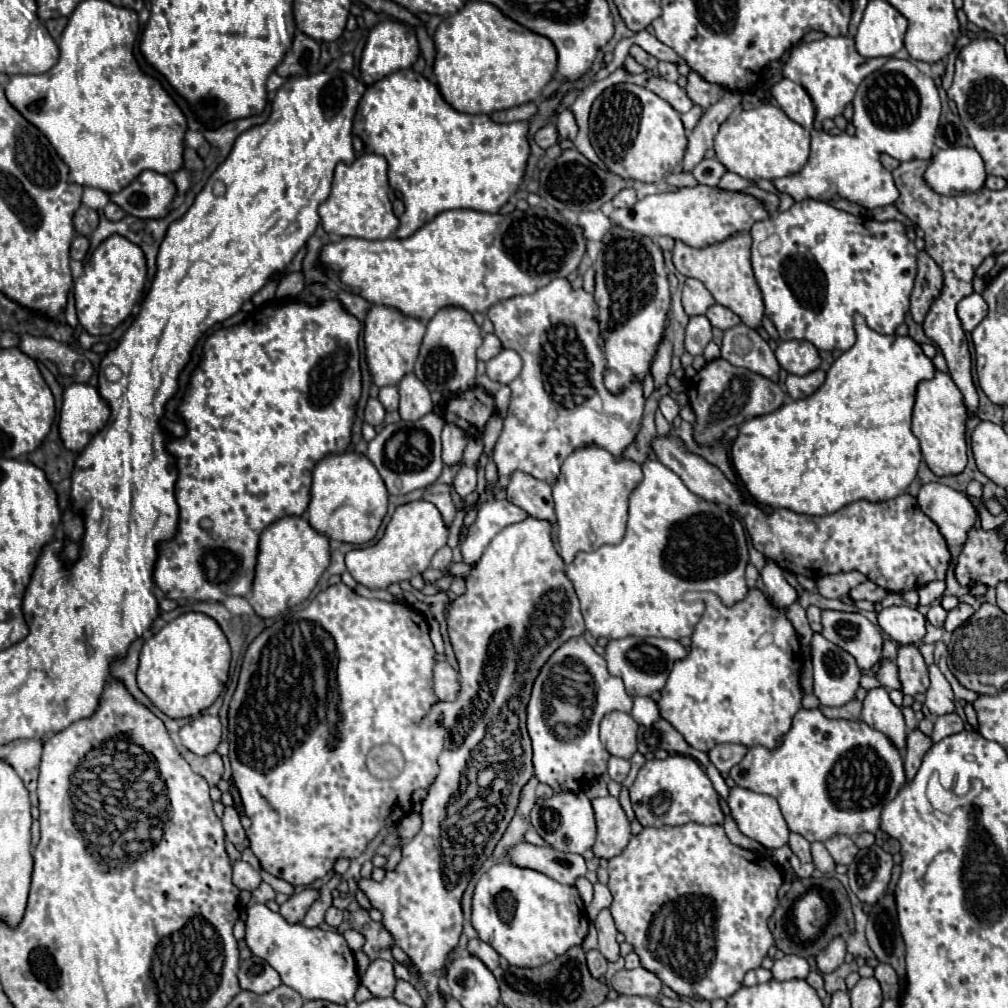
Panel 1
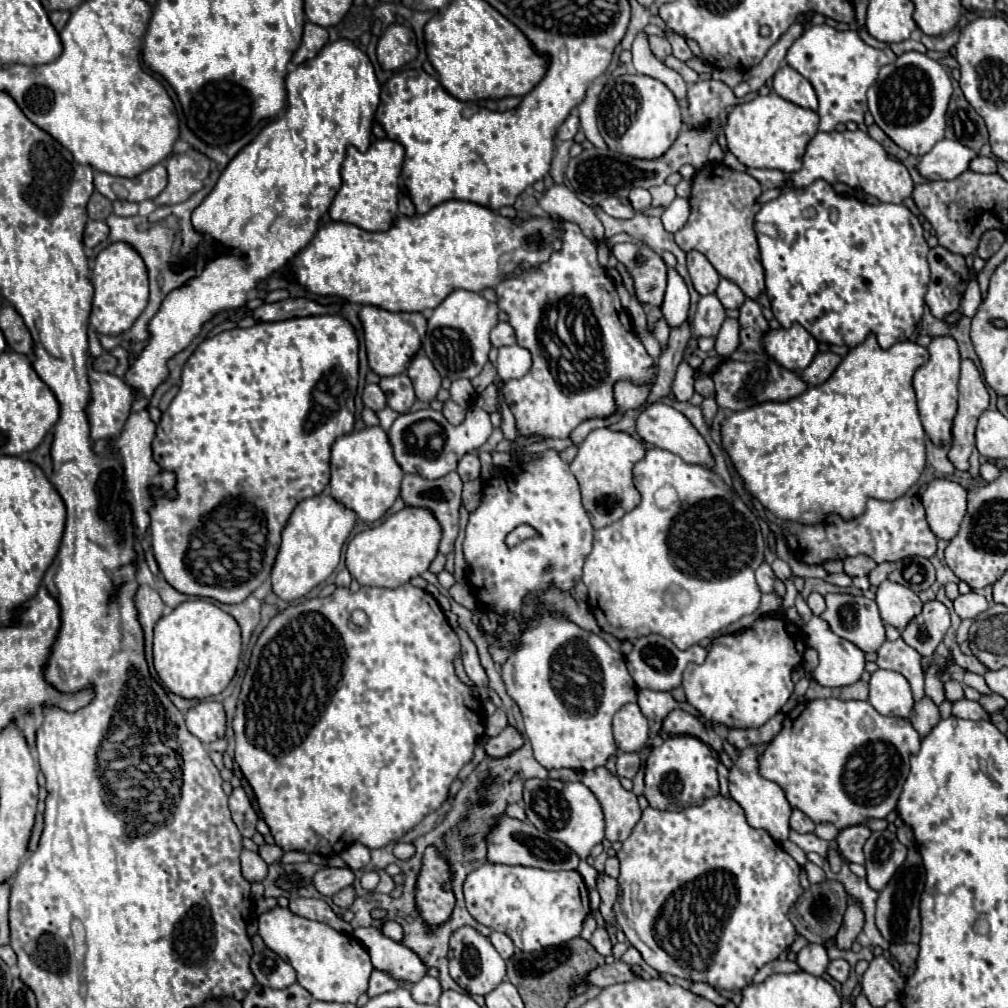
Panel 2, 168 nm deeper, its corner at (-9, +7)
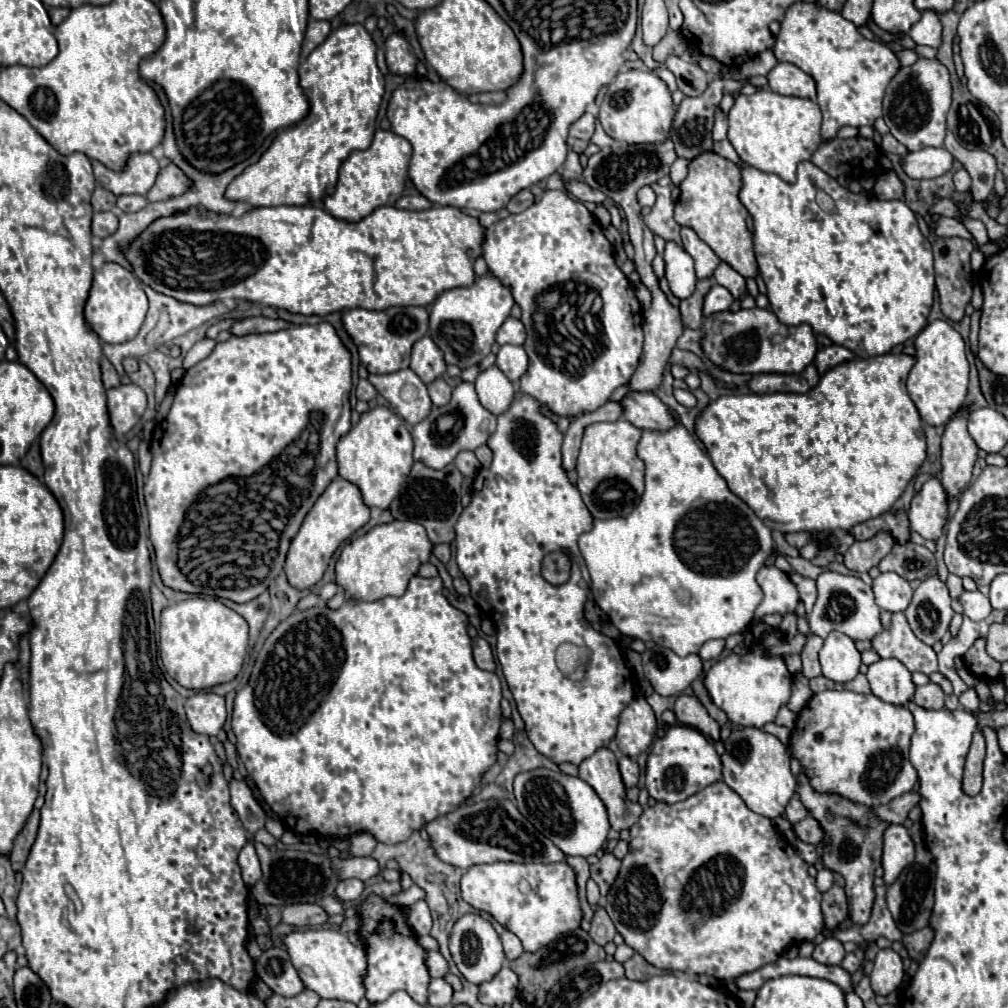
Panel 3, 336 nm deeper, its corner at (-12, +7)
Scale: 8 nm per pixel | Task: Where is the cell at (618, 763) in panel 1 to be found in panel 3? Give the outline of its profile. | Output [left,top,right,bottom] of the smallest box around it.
[619,756,639,788]

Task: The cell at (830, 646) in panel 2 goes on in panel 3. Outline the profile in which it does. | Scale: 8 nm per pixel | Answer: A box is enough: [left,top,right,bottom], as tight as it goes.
[819,632,861,684]

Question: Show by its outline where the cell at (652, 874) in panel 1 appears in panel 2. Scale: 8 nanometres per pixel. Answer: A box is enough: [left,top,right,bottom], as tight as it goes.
[614,794,804,990]

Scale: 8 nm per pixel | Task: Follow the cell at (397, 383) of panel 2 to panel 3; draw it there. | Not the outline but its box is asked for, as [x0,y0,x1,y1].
[369,368,433,426]

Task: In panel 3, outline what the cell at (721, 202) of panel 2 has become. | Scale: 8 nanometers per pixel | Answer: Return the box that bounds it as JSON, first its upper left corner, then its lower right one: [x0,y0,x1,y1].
[675,152,759,278]

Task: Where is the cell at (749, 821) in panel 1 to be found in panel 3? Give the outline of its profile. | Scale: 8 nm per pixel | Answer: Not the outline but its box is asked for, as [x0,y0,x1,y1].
[723,728,797,818]

